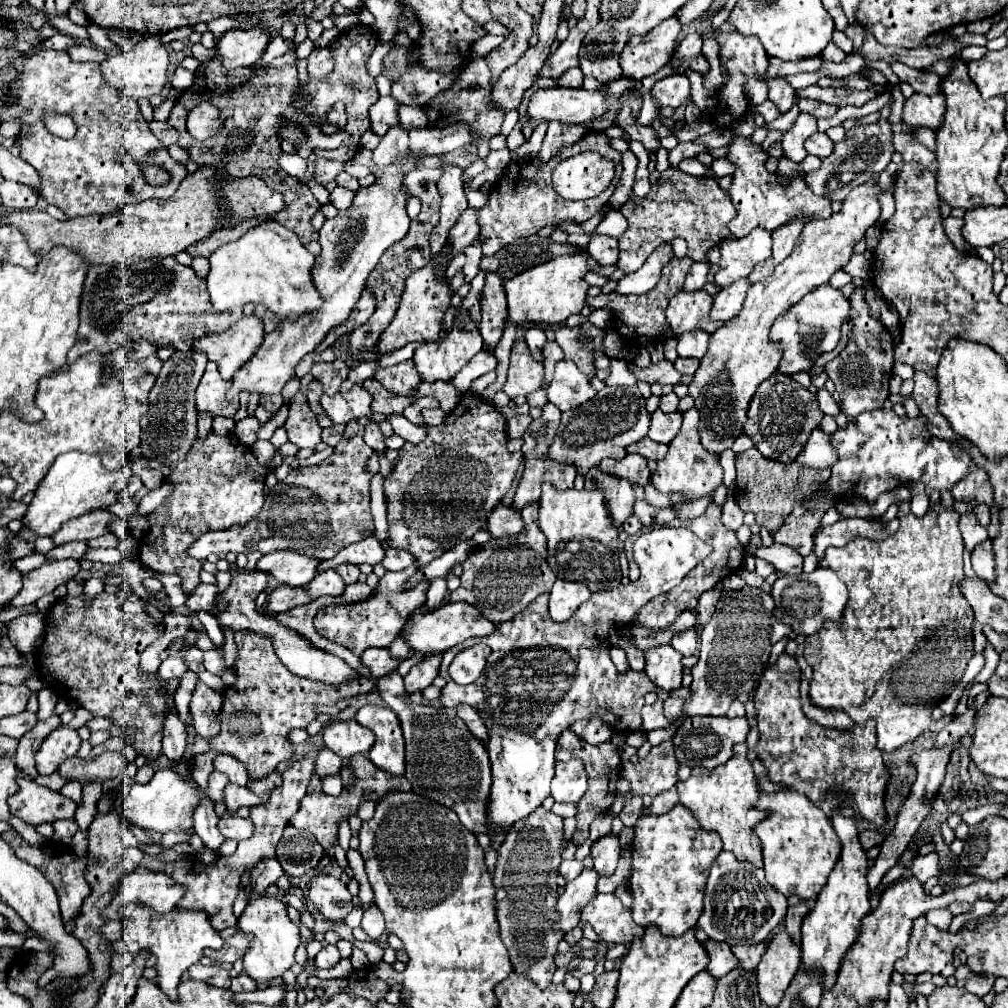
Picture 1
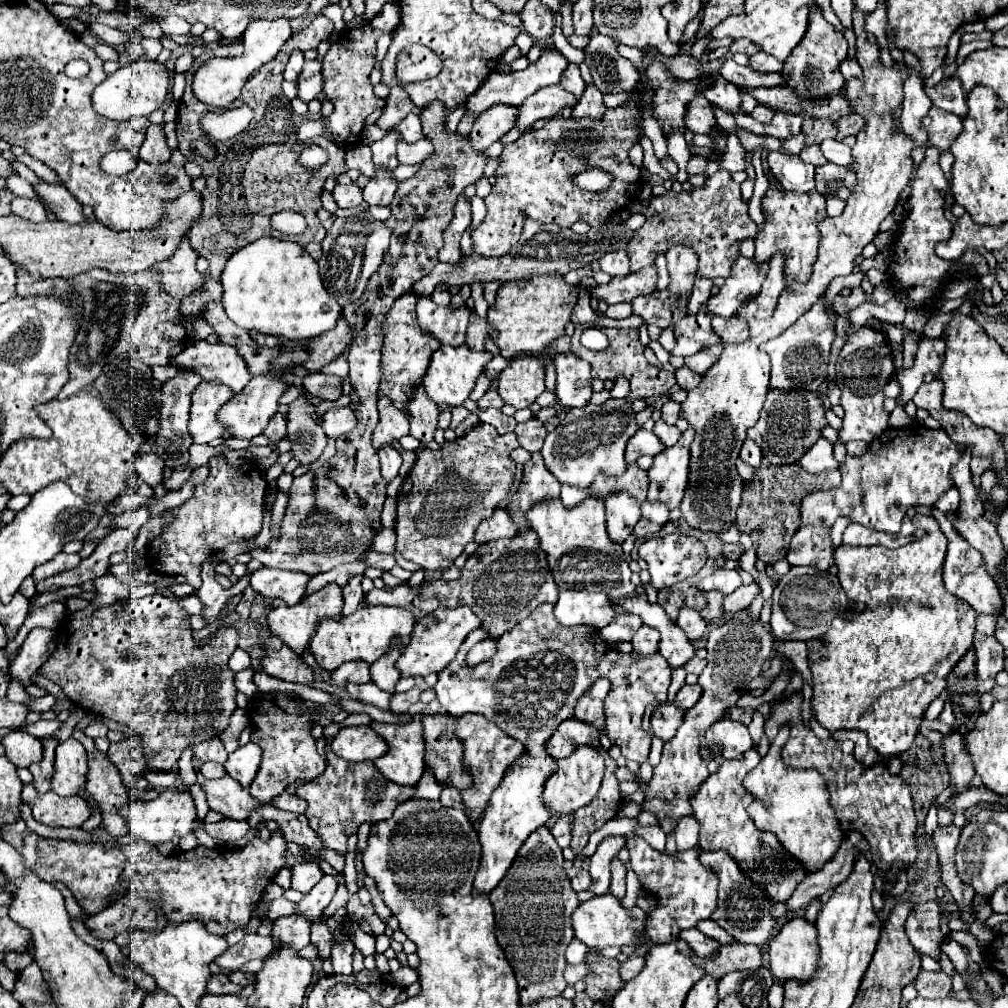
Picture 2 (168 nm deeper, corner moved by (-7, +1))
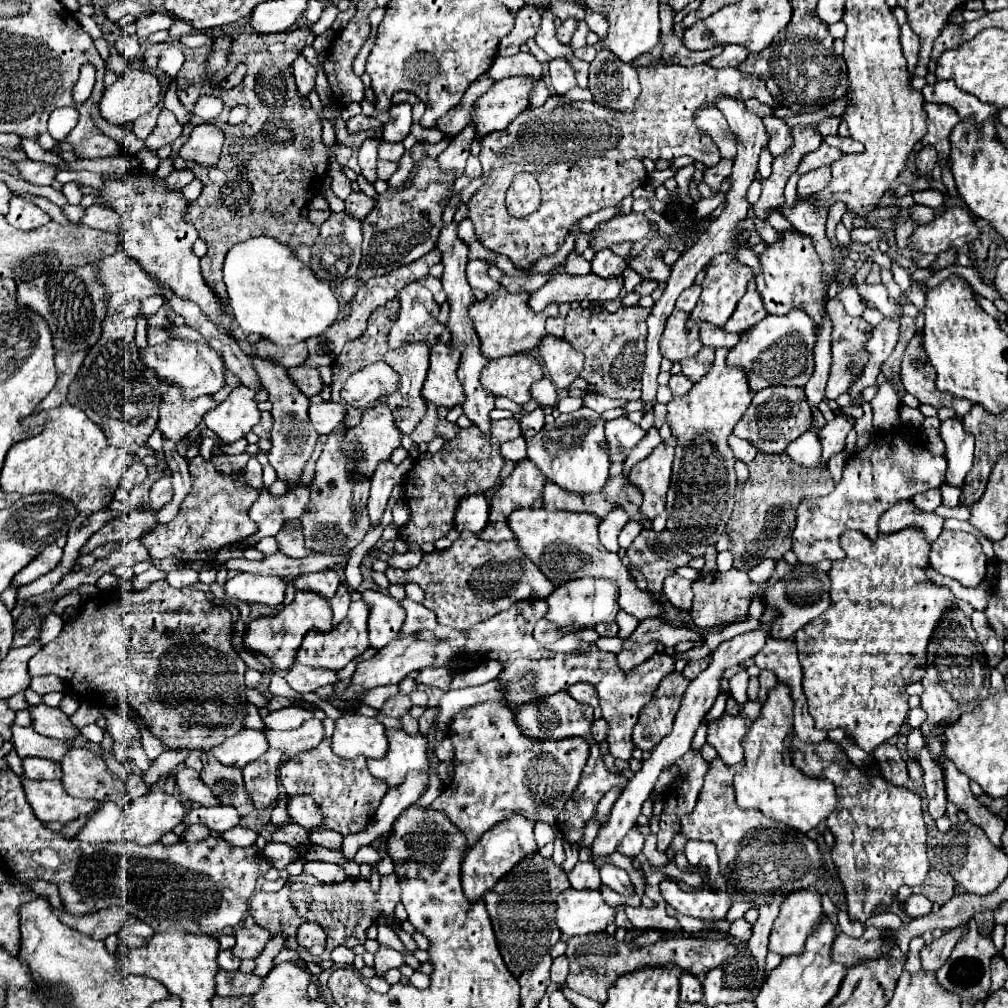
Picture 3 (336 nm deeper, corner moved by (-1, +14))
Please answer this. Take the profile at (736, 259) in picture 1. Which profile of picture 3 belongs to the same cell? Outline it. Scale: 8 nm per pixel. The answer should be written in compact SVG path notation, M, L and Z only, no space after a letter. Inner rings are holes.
M728 254L714 256L710 260L710 264L706 264L706 276L702 280L702 294L700 294L700 300L698 300L696 308L690 312L690 318L686 322L688 330L698 328L702 322L708 322L708 324L714 324L714 326L722 328L728 322L728 318L732 316L738 300L744 296L750 280L752 280L752 270L748 266L738 264Z

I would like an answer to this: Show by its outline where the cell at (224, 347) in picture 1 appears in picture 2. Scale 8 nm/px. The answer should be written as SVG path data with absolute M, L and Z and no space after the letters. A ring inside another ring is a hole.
M192 341L170 363L196 371L204 381L218 379L224 385L232 387L234 393L240 393L252 379L248 367L244 365L244 357L240 357L232 345L222 343L212 345L208 341Z

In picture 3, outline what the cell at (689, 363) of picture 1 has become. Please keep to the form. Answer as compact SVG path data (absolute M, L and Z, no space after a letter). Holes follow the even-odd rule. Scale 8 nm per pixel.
M676 374L676 376L670 378L668 388L672 390L672 396L678 398L678 396L682 396L682 394L688 394L688 390L692 388L692 382L690 382L684 374Z

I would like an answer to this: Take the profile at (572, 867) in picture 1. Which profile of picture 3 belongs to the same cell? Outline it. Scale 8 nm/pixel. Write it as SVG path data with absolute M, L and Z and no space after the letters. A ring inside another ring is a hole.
M578 862L574 866L574 870L568 874L568 880L570 880L572 888L576 888L576 890L582 890L582 888L596 888L598 890L602 886L598 868L592 862Z

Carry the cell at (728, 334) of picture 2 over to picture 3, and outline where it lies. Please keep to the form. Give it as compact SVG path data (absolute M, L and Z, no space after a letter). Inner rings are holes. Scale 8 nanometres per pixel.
M704 324L700 328L700 342L702 346L712 346L712 348L734 348L738 344L738 334L726 334L722 328Z

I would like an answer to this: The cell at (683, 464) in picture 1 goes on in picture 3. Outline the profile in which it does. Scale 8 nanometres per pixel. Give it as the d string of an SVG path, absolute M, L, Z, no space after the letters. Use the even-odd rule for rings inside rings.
M660 444L654 452L638 462L630 472L630 482L640 488L644 502L640 506L640 514L644 520L654 520L658 514L664 512L666 492L670 486L672 474L672 458L674 458L674 444Z

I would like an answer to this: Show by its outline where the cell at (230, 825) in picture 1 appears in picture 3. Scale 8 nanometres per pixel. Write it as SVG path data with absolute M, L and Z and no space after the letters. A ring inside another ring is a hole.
M200 806L188 814L188 820L190 820L190 824L204 824L212 832L222 834L222 832L238 826L240 816L234 806L212 806L212 808Z

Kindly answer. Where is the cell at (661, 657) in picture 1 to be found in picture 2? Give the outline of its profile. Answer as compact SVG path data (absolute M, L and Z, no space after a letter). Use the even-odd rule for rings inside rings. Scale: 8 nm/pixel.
M588 497L570 509L564 507L560 499L540 501L540 505L532 505L528 511L528 523L540 537L540 545L548 555L552 577L560 589L604 591L624 609L636 613L646 625L660 631L662 639L658 653L668 661L670 669L684 667L694 657L694 645L688 641L684 631L666 617L664 609L660 605L650 605L646 595L636 595L636 587L630 581L632 571L624 559L622 547L616 545L616 541L612 541L606 533L604 501L600 497Z

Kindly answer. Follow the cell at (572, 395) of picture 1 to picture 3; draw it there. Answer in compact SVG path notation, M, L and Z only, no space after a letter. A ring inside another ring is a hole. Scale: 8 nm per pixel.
M550 334L544 336L538 346L538 354L556 388L562 388L562 390L568 388L582 372L582 364L584 364L582 352L574 350L562 338L556 338Z

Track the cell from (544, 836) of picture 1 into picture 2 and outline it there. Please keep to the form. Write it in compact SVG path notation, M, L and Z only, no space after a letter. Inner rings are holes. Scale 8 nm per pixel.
M546 825L524 841L512 869L490 893L490 901L496 911L496 939L516 973L520 1001L528 1005L542 997L562 995L568 985L562 977L566 969L564 951L574 939L570 917L578 899L564 869L562 849Z

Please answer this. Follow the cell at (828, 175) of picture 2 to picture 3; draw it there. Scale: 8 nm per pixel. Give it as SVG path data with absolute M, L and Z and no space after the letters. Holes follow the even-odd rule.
M822 166L818 170L812 170L808 174L804 174L800 180L798 180L798 196L808 200L810 196L814 196L816 192L820 192L828 182L830 182L830 168Z

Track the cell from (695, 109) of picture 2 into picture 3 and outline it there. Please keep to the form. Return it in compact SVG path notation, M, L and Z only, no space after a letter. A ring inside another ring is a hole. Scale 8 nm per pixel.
M706 104L706 106L698 108L696 124L702 132L706 132L708 136L714 138L716 146L720 148L722 158L734 158L736 156L734 132L730 132L726 118L722 116L722 112L718 112L718 108L714 108L714 104Z

